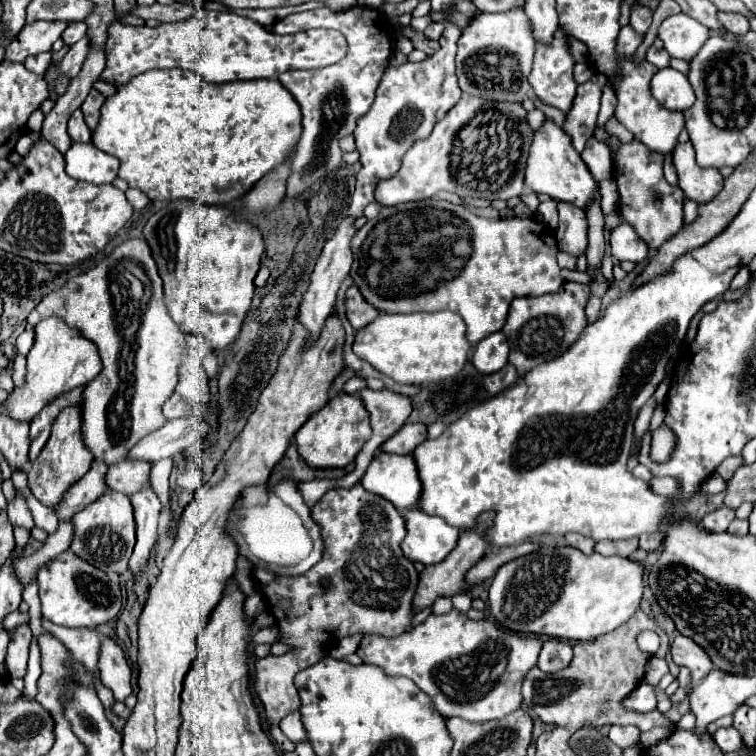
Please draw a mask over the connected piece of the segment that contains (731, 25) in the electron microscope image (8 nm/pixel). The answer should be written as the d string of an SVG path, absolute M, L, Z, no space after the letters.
M718 11L718 19L722 19L722 25L726 25L726 29L730 33L738 33L738 35L744 35L750 31L750 23L744 15L740 13L724 13L724 11Z

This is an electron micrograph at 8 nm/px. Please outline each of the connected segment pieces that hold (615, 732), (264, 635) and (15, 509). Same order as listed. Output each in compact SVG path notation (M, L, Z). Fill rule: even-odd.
M610 727L608 738L621 749L637 745L640 741L640 731L636 727Z
M266 627L266 629L260 629L256 635L254 635L254 643L278 643L280 635L278 635L278 627Z
M18 493L16 501L8 503L8 519L10 519L10 523L14 527L24 527L28 531L32 531L32 527L34 527L32 515L30 515L30 511L28 511L28 507L26 507L26 503L24 503L20 493Z

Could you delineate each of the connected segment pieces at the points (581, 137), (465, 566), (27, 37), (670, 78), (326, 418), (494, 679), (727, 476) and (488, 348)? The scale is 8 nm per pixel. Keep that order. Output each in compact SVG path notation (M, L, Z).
M598 73L590 81L578 85L578 93L574 97L572 109L566 115L562 129L572 137L572 145L578 153L582 153L586 141L594 135L596 117L600 111L600 95L606 85L606 77Z
M476 531L460 533L458 545L450 553L450 557L446 557L446 561L434 567L426 567L420 573L418 591L414 597L414 609L420 611L432 605L436 597L442 597L442 595L452 597L460 591L472 589L464 583L464 575L478 559L482 559L482 555L486 553L486 547L488 543Z
M32 21L22 27L22 31L6 45L6 61L22 63L28 55L38 55L50 51L52 43L60 39L62 31L70 23L66 21Z
M672 67L658 69L650 83L654 99L670 111L684 111L694 103L694 91L688 83L688 77Z
M344 391L336 393L320 411L312 413L308 421L294 435L298 451L304 461L314 469L328 467L346 467L354 461L356 453L362 449L366 439L370 439L368 411L358 395L348 395Z
M452 609L444 615L430 615L424 623L416 625L412 631L402 633L400 637L378 637L366 635L356 649L356 655L370 665L378 665L384 669L388 677L408 677L412 679L426 695L430 695L438 713L446 719L460 717L470 723L486 723L492 719L502 719L522 705L522 679L526 671L530 671L540 655L544 641L530 635L512 633L508 629L498 627L492 621L474 621L468 619L466 613Z
M734 457L734 459L724 459L722 463L720 463L720 467L718 467L718 475L724 479L724 481L730 481L732 479L732 475L734 475L734 471L740 467L740 463L742 463L742 457Z
M496 331L484 337L474 351L472 363L480 373L494 373L500 371L508 363L508 341L502 331Z

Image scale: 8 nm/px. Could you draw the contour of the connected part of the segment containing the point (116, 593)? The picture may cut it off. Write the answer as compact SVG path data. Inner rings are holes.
M66 551L38 571L38 587L42 601L42 617L62 627L96 627L114 619L122 609L120 587L110 583L108 575L78 555Z

